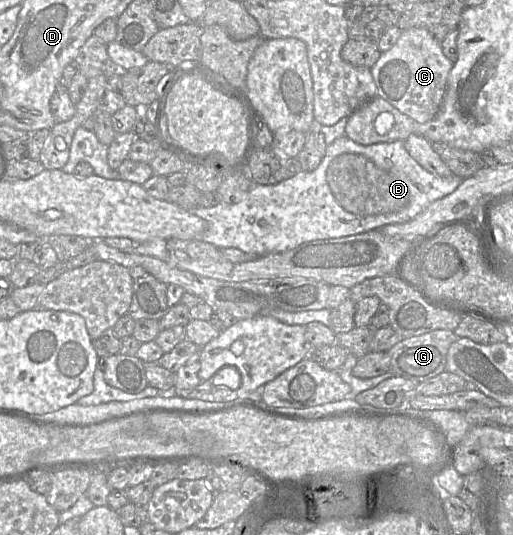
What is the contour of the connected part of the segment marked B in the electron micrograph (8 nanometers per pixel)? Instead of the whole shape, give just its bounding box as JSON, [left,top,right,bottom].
[190,135,463,256]

